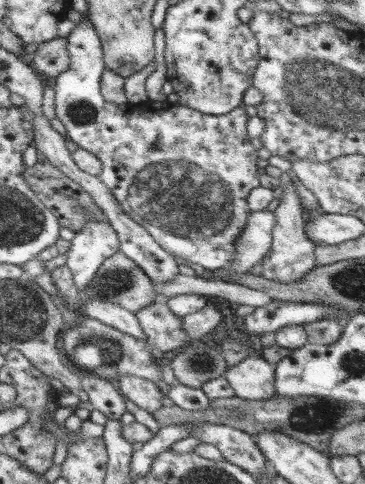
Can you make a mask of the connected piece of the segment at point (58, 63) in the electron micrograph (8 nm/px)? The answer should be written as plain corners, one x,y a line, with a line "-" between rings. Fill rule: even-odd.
56,37
40,43
30,58
37,72
41,72
42,76
49,81
54,80
61,72
68,70
71,61
67,51
67,38

